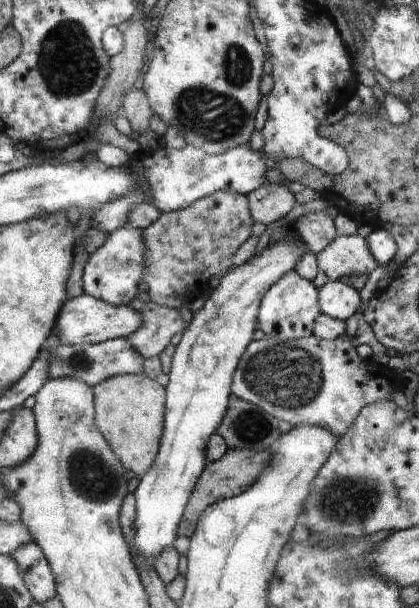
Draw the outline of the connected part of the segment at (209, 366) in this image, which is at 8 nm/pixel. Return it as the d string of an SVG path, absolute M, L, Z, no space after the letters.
M286 236L278 242L271 242L260 253L241 266L234 267L220 280L220 285L209 294L206 304L201 310L194 313L190 324L186 327L180 344L176 346L170 382L166 386L166 427L164 437L161 439L160 452L149 473L140 477L140 484L134 492L136 502L136 518L134 518L134 556L153 564L154 558L160 557L172 542L176 540L176 526L180 518L184 518L185 509L189 499L196 489L197 482L208 466L206 459L206 446L212 436L217 433L221 423L229 410L229 402L233 386L233 376L245 355L245 351L252 344L254 333L259 328L259 309L265 294L285 276L294 271L301 262L302 257L310 252L309 247L296 236Z

